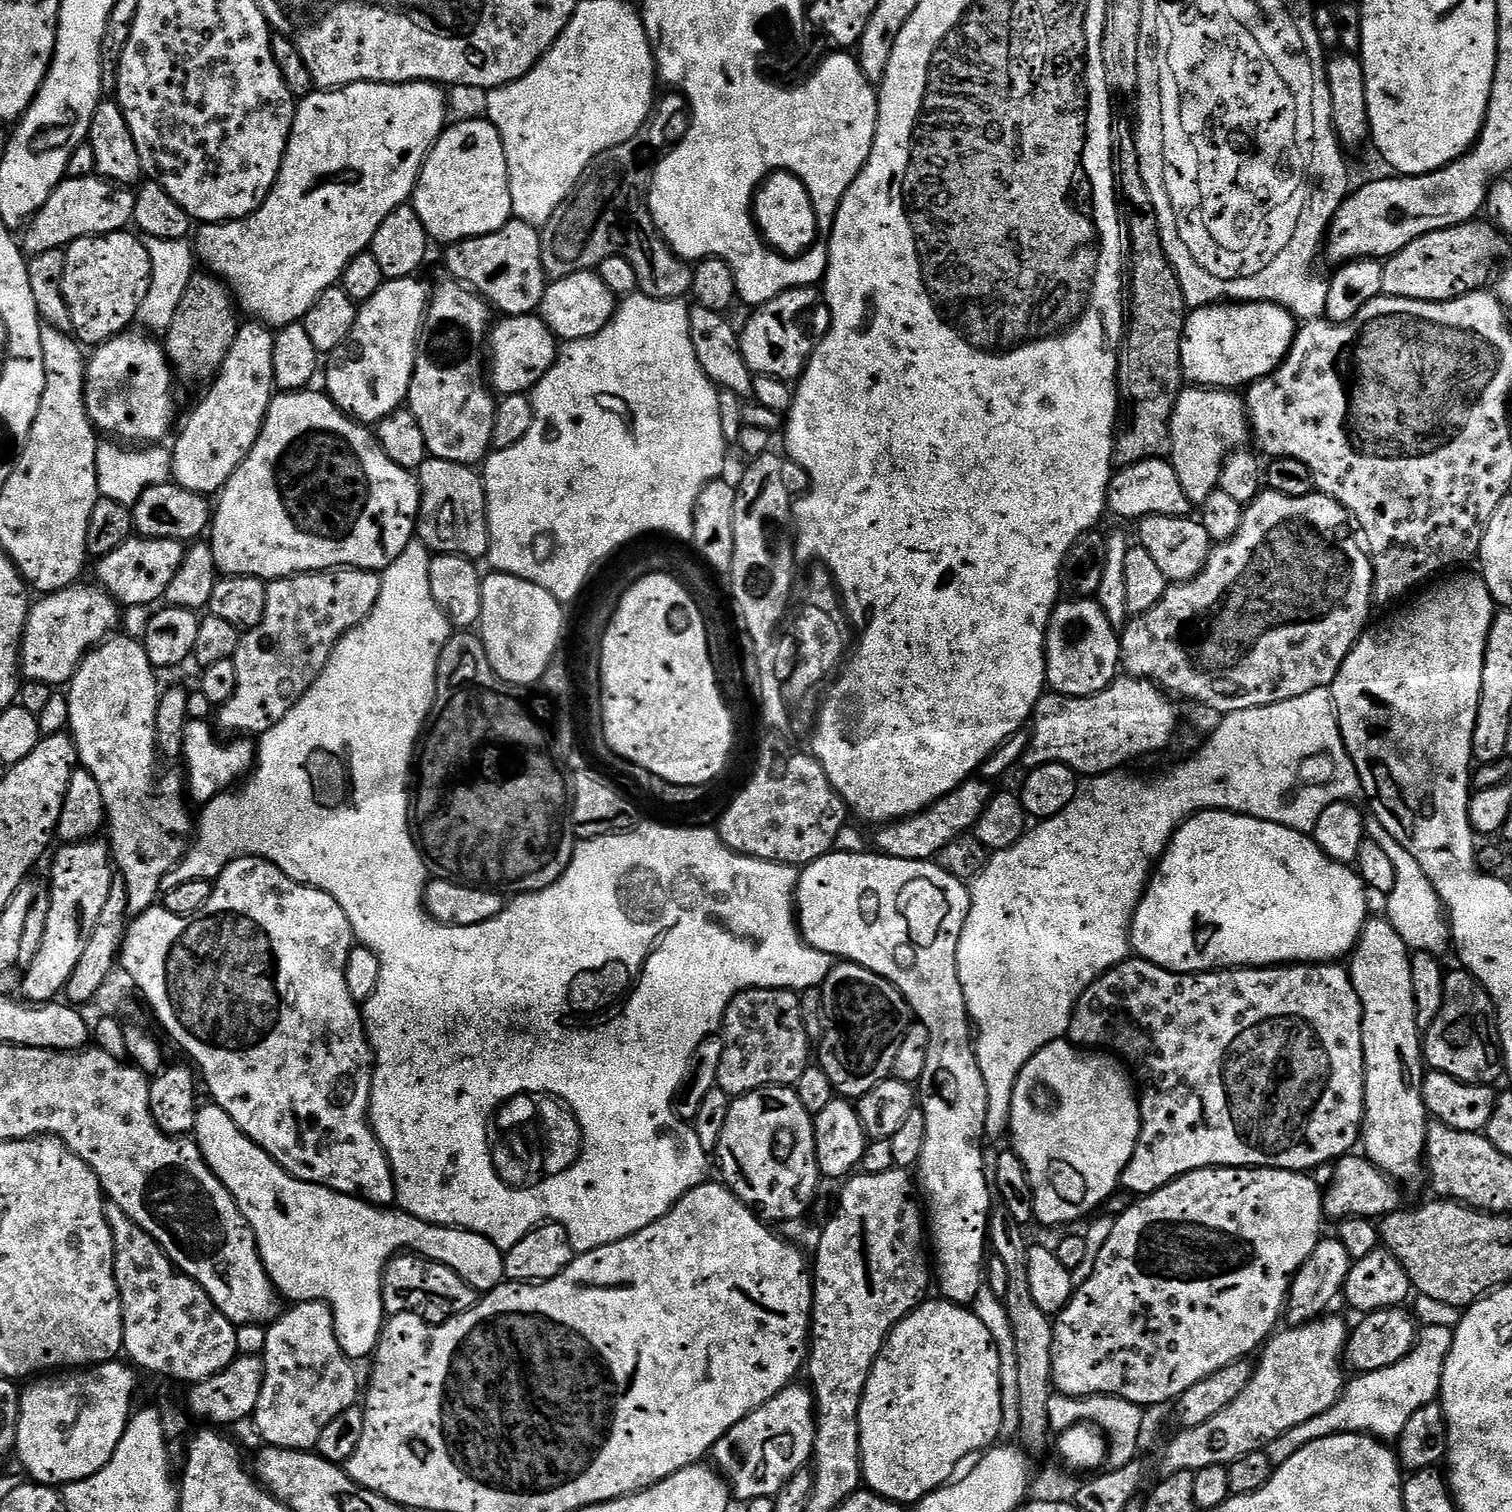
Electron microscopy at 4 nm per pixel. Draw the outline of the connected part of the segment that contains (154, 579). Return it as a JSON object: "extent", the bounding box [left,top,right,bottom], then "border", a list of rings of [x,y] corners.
{"extent":[95,538,186,608],"border":[[[133,538],[122,542],[118,550],[110,550],[110,554],[99,557],[95,561],[96,576],[99,587],[112,596],[120,606],[129,604],[132,608],[140,608],[143,604],[152,604],[164,600],[170,582],[174,582],[174,574],[178,574],[178,566],[182,566],[186,544],[174,538]]]}

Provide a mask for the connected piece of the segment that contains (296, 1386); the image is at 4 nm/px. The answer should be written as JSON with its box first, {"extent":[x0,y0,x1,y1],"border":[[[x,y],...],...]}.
{"extent":[254,1300,357,1452],"border":[[[305,1300],[289,1308],[289,1312],[287,1309],[267,1325],[264,1334],[264,1376],[254,1421],[265,1445],[306,1452],[315,1449],[322,1430],[332,1419],[357,1403],[356,1372],[353,1361],[338,1346],[328,1305],[320,1300]]]}

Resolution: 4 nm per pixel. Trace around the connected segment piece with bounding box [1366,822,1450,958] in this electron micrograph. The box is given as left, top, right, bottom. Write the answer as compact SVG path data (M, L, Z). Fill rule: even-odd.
M1375 822L1369 823L1366 832L1370 839L1378 842L1378 846L1382 846L1382 850L1386 850L1387 857L1394 864L1396 885L1386 896L1388 900L1386 919L1392 923L1394 930L1398 930L1398 938L1402 938L1402 942L1406 942L1406 946L1413 953L1429 952L1431 956L1443 957L1443 952L1447 948L1449 951L1450 948L1450 924L1446 919L1446 909L1440 902L1439 892L1434 890L1430 878L1426 878L1422 866L1418 866L1414 854L1398 846L1398 842L1390 838L1390 834L1382 825Z

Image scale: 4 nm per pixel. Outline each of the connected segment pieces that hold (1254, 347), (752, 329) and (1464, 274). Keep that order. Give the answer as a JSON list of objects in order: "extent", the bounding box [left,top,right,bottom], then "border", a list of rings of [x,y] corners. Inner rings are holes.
[{"extent":[1180,302,1298,389],"border":[[[1221,302],[1208,304],[1205,308],[1193,308],[1184,318],[1180,369],[1189,385],[1202,388],[1239,389],[1239,384],[1251,386],[1256,381],[1271,376],[1286,358],[1298,331],[1298,321],[1291,312],[1277,304],[1266,302]]]},{"extent":[739,287,818,382],"border":[[[815,287],[791,288],[755,309],[750,322],[739,333],[742,358],[746,358],[746,366],[750,366],[752,373],[789,382],[799,381],[804,367],[808,365],[808,359],[812,357],[814,347],[814,340],[804,333],[804,324],[800,319],[804,312],[815,306],[816,300],[818,304]]]},{"extent":[1383,218,1509,304],"border":[[[1480,218],[1470,220],[1467,224],[1431,232],[1422,238],[1414,238],[1414,242],[1383,261],[1383,295],[1425,300],[1431,304],[1467,296],[1487,285],[1484,283],[1487,282],[1496,260],[1502,259],[1508,252],[1507,243],[1509,241],[1504,233]]]}]

